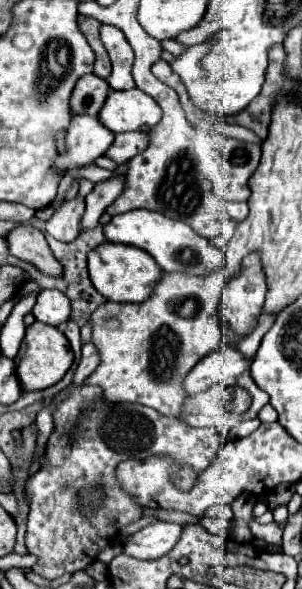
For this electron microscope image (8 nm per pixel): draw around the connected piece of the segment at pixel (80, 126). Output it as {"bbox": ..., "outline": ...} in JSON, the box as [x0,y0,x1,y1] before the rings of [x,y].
{"bbox":[55,116,115,170],"outline":[[[73,116],[65,138],[67,152],[55,160],[55,166],[59,166],[59,170],[71,170],[75,166],[91,164],[107,152],[113,138],[115,134],[105,130],[103,122],[99,122],[99,116]]]}

